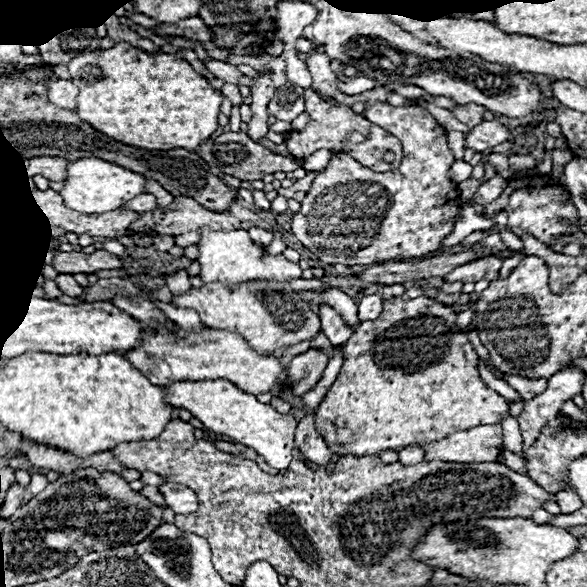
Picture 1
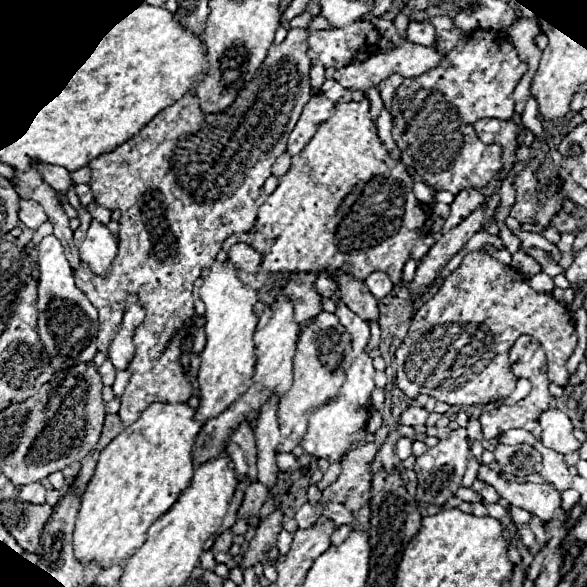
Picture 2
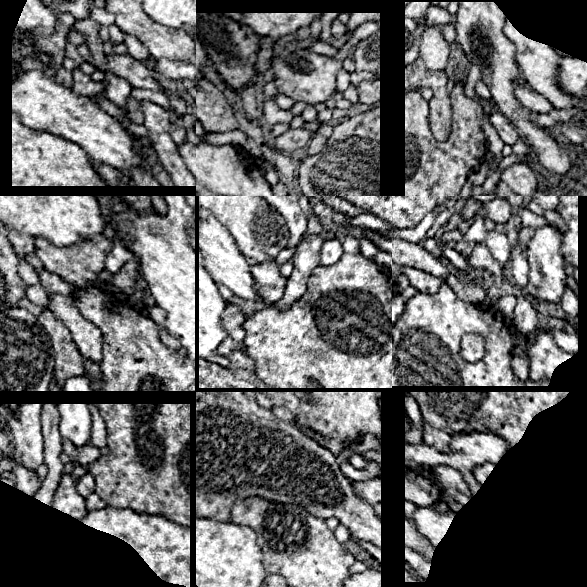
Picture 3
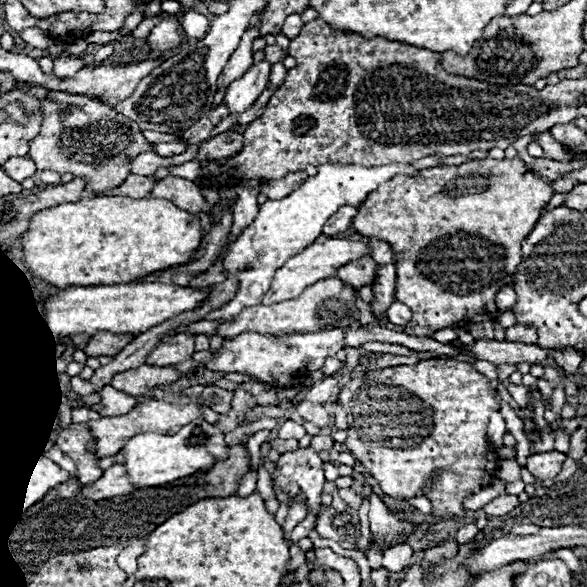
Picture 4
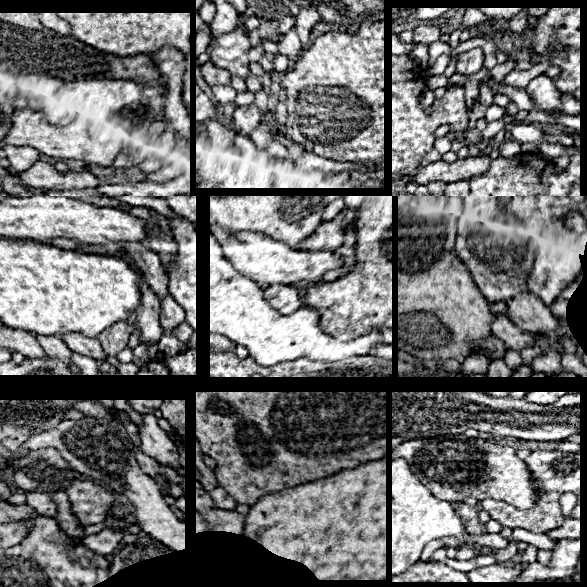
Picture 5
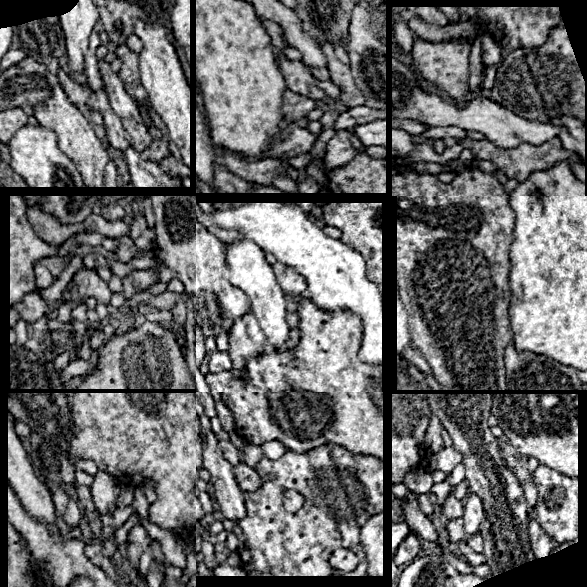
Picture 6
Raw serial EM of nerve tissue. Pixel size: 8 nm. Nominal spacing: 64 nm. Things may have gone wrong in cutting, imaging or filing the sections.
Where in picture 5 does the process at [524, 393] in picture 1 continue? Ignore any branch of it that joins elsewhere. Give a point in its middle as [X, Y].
[529, 313]

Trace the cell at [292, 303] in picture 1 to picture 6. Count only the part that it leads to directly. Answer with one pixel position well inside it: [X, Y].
[216, 302]

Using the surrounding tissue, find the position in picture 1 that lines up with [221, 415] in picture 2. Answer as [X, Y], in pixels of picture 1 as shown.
[183, 375]

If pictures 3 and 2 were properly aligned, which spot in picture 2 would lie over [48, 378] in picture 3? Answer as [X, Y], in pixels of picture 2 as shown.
[84, 294]

